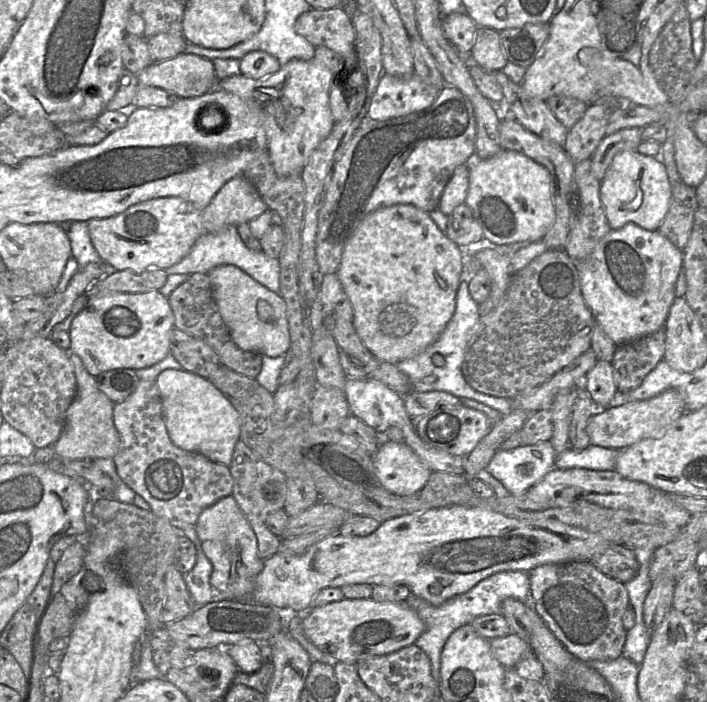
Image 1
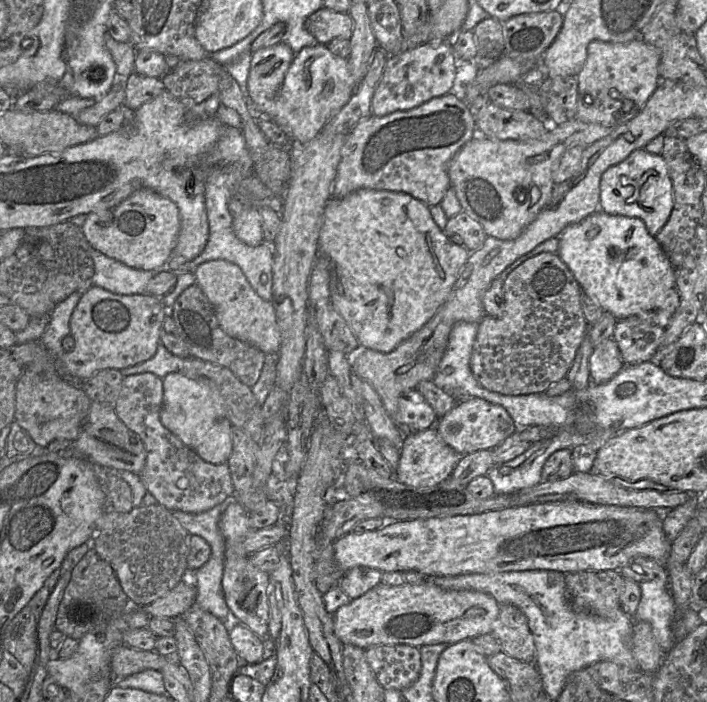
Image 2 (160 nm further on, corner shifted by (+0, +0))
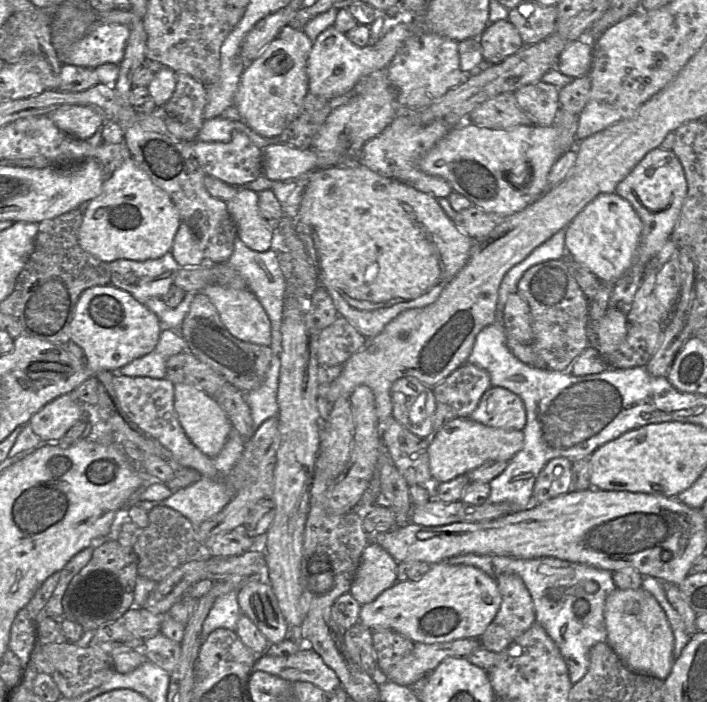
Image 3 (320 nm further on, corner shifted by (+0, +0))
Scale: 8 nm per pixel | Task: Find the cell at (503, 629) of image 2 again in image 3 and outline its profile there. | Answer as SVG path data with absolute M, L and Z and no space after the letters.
M504 573L496 579L502 597L500 608L480 636L483 647L500 653L535 622L529 590L517 574Z

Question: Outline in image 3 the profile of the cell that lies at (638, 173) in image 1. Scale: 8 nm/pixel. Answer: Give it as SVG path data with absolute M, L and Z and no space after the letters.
M655 148L648 152L634 169L616 186L615 193L626 199L632 205L643 223L640 242L632 264L615 283L611 284L609 307L626 310L627 317L627 309L633 302L636 292L642 282L647 263L657 255L670 238L679 218L682 205L687 195L687 181L683 167L674 152L672 150Z

